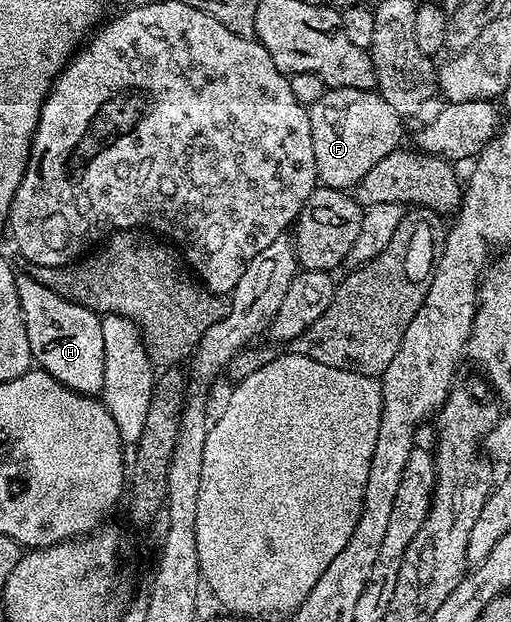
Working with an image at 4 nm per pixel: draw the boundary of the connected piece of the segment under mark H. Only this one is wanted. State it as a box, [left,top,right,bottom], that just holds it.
[16,276,104,395]

